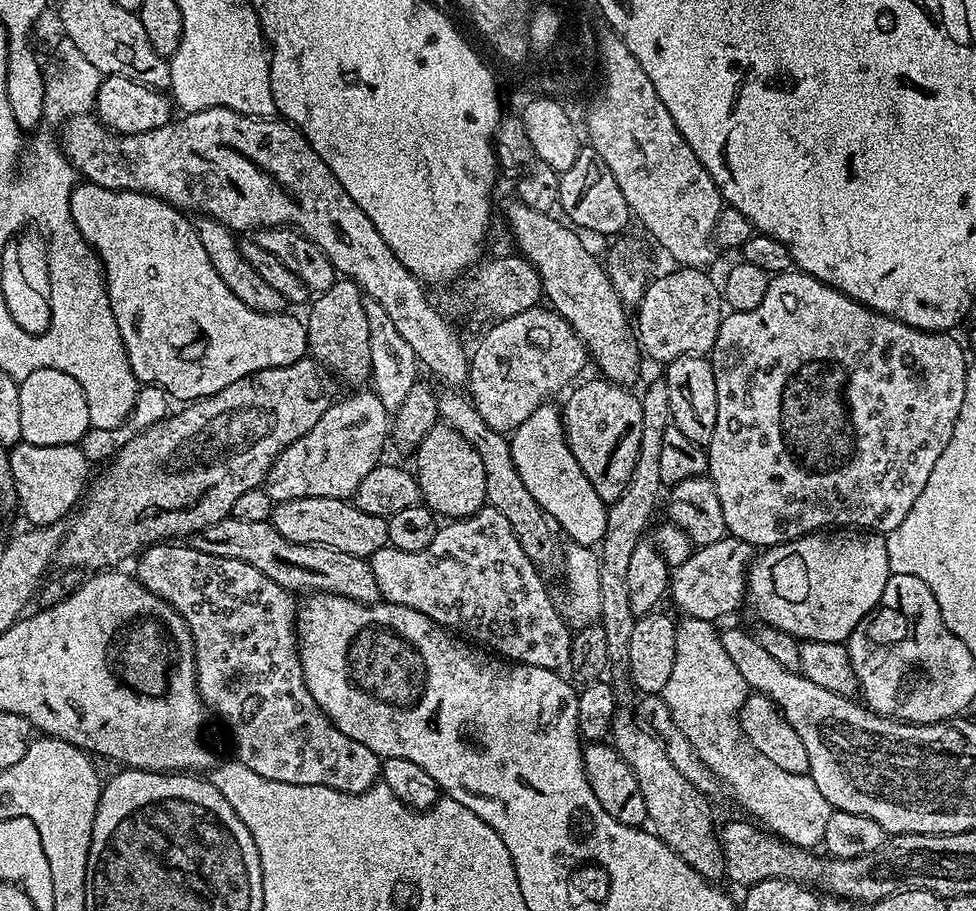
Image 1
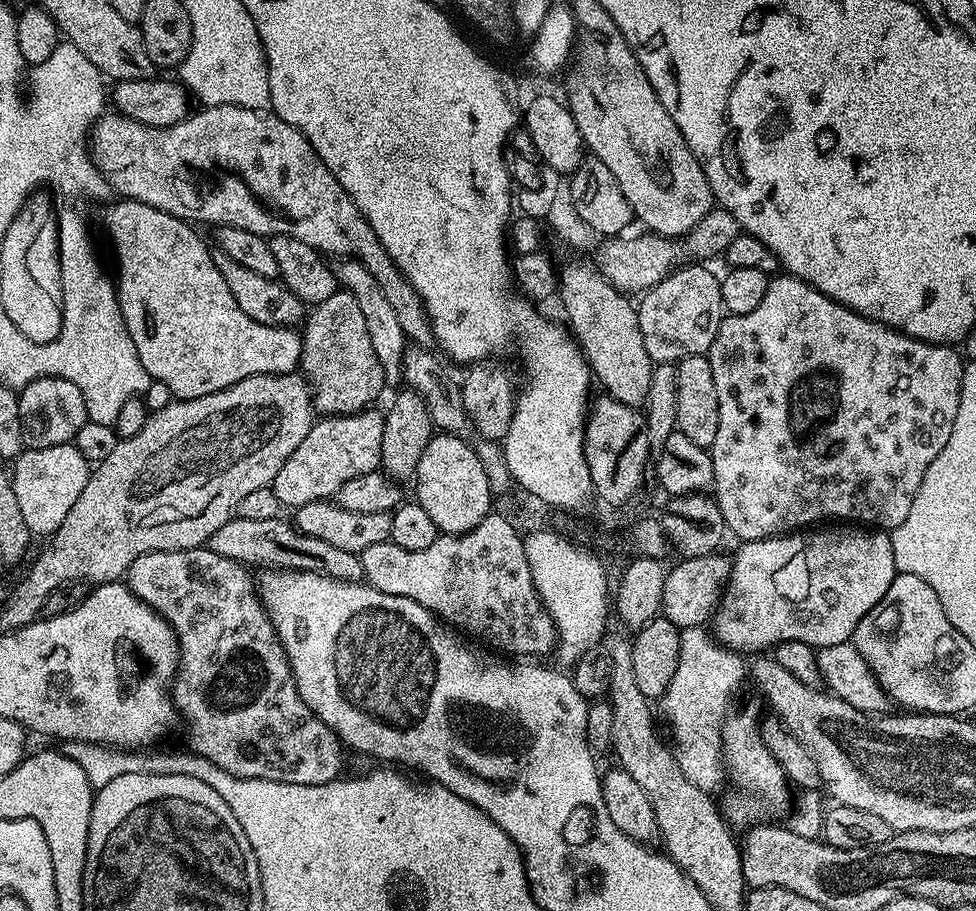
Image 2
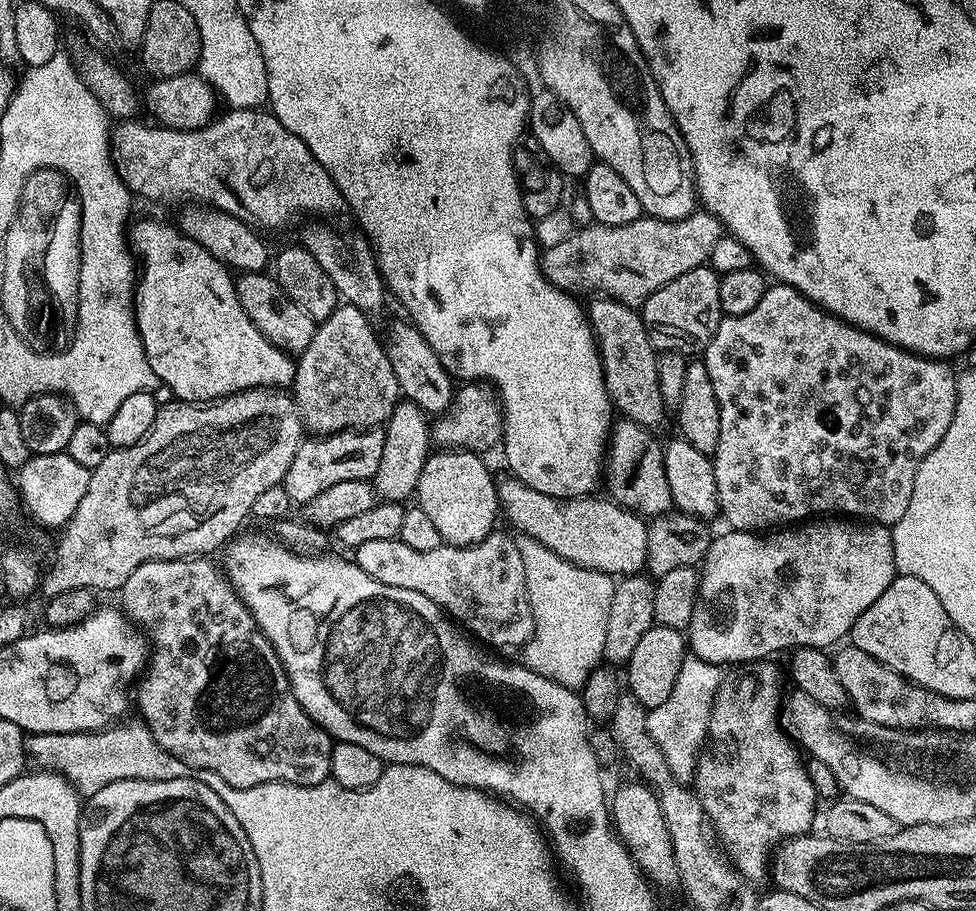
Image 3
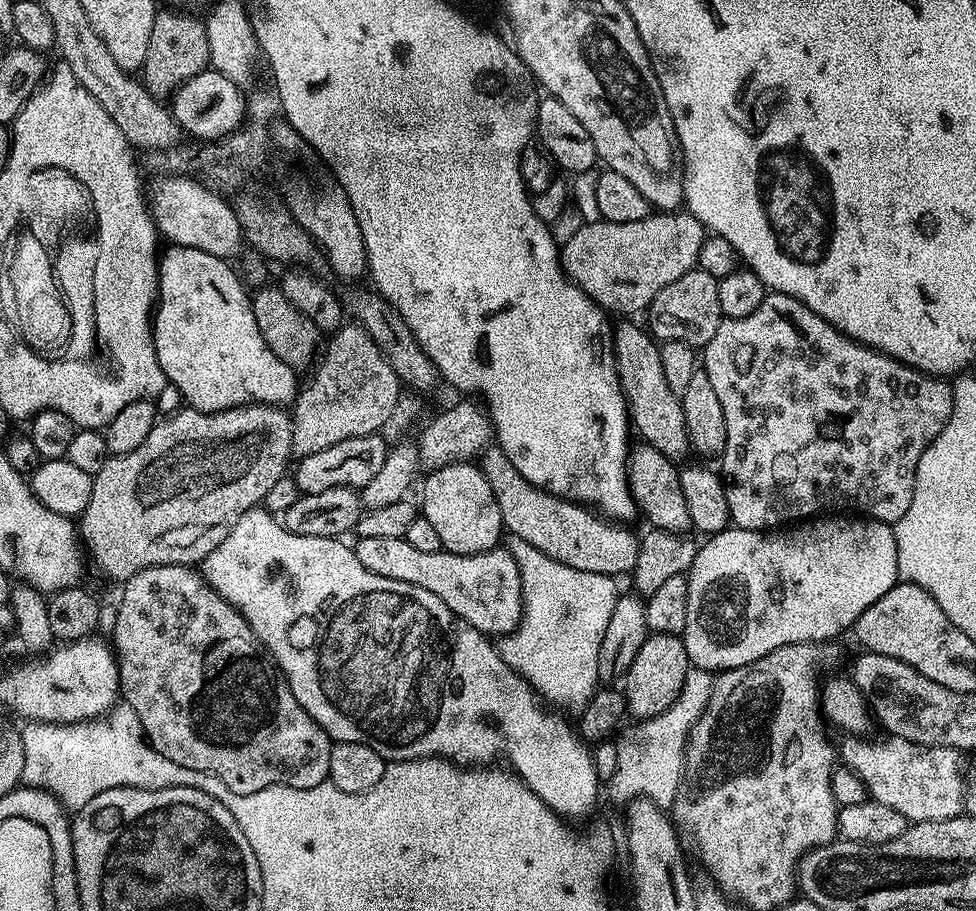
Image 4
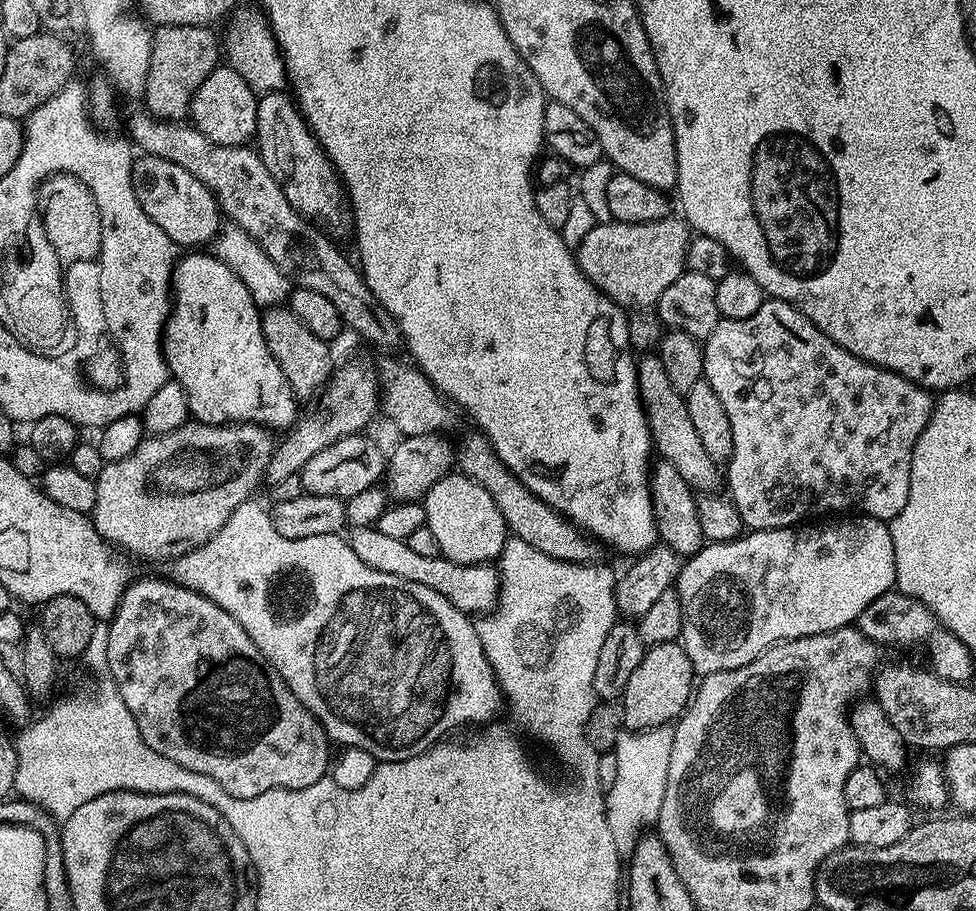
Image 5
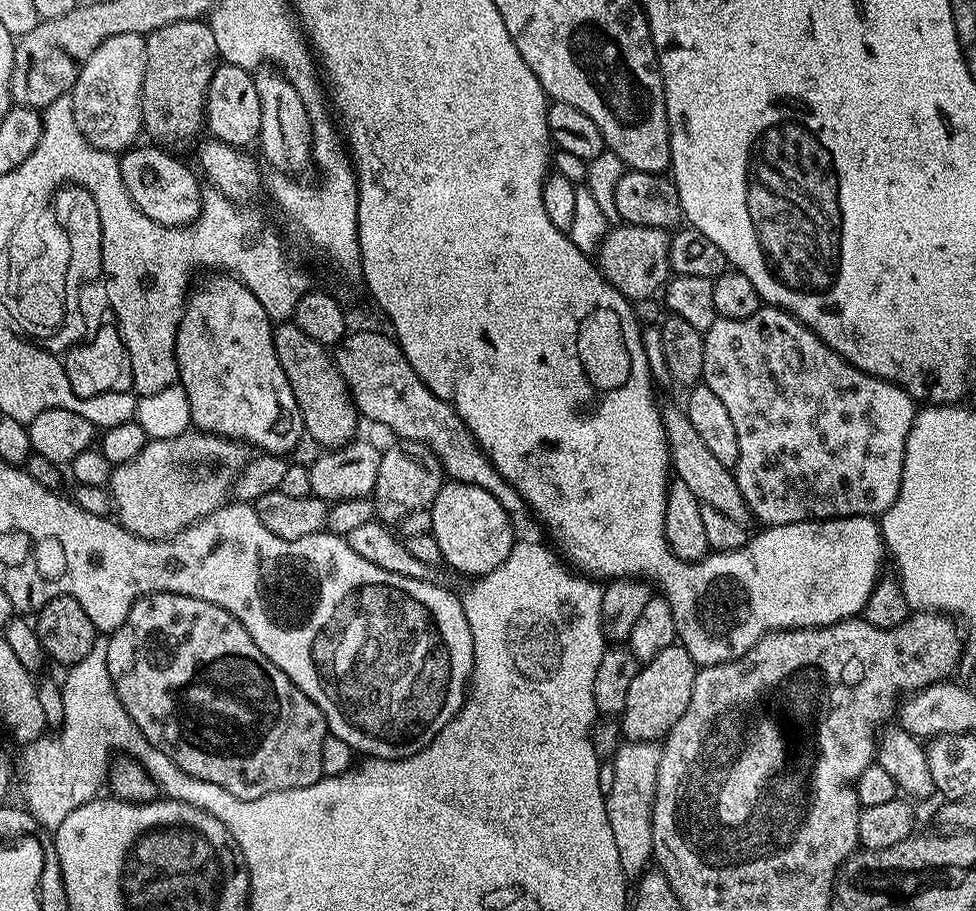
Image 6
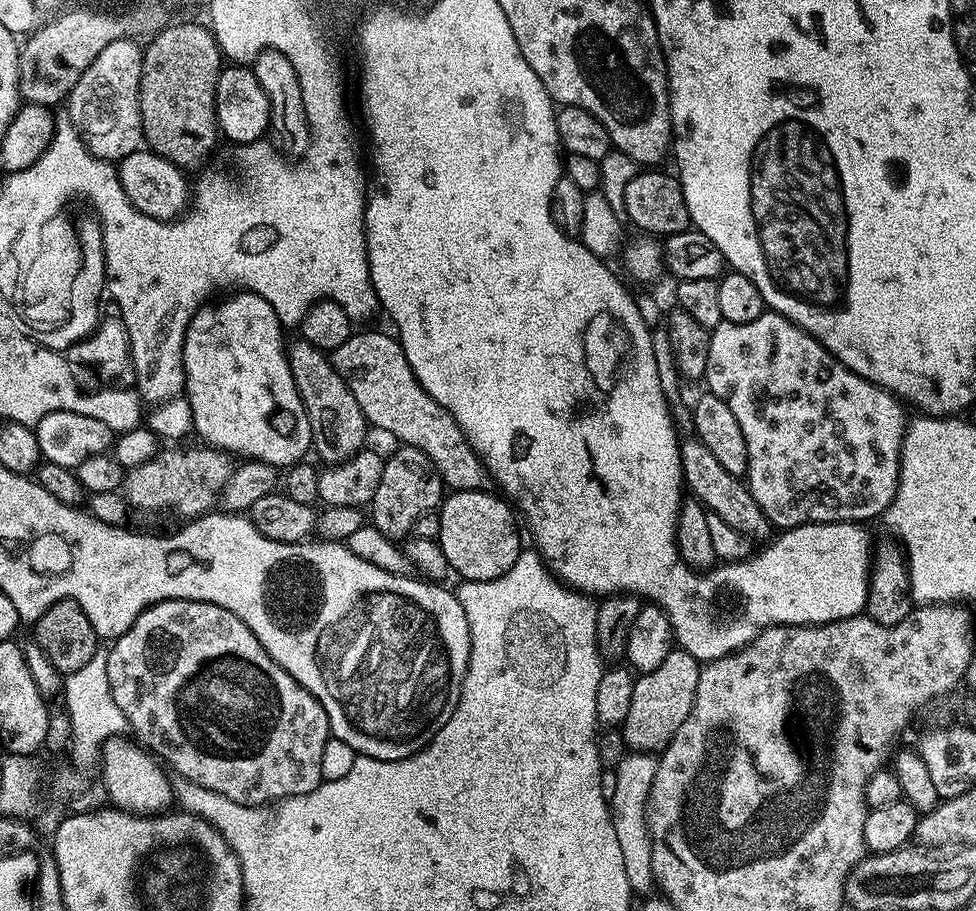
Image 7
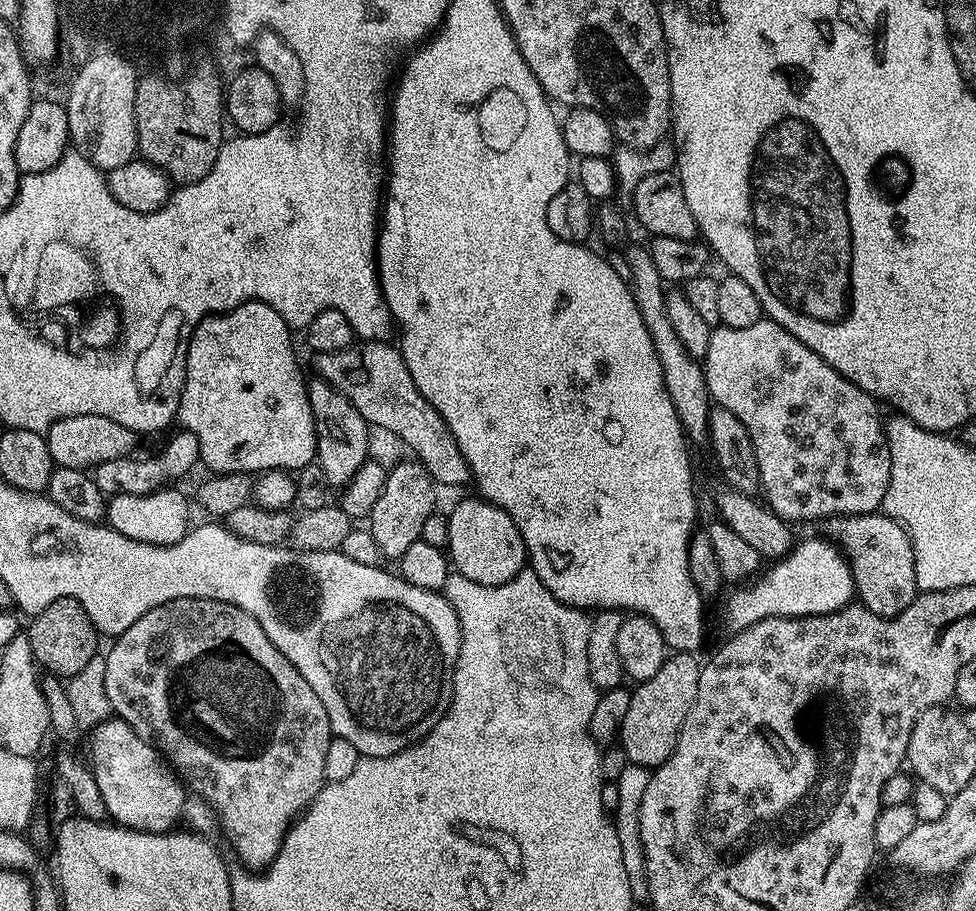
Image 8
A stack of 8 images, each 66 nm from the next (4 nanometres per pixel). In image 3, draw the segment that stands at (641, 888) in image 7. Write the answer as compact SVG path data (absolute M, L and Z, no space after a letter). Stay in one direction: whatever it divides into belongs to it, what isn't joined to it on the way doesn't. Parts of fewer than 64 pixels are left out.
M693 654L685 655L682 670L678 670L678 679L674 681L674 690L670 690L670 698L666 698L662 706L647 709L646 730L650 738L654 738L658 750L662 750L668 773L673 780L678 780L685 786L693 783L696 761L706 747L712 707L718 690L726 679L725 673L720 672L723 671L719 664L711 664Z

